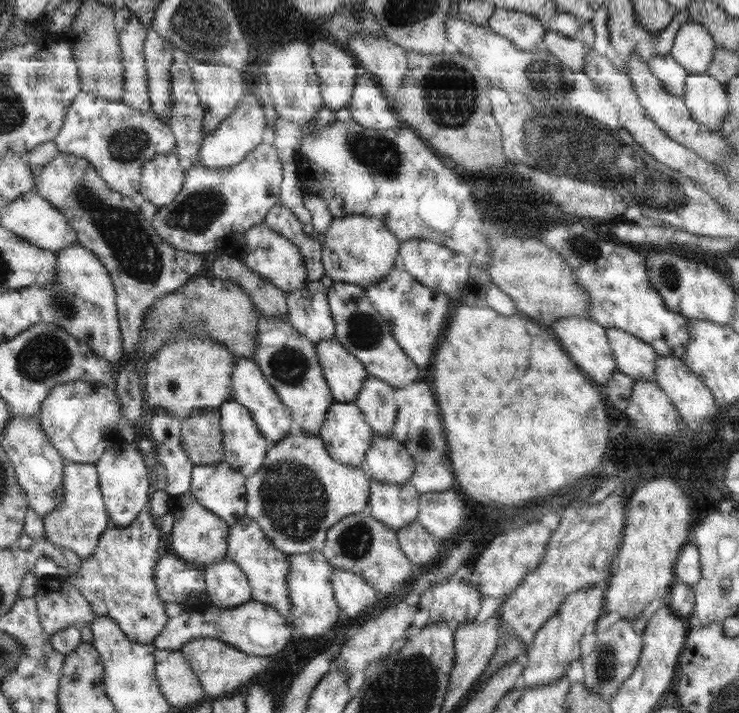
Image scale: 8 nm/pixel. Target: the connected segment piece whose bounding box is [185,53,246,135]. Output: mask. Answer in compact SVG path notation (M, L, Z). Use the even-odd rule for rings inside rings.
M185 54L188 58L187 64L192 72L193 85L195 86L202 109L204 110L202 128L206 135L209 134L209 132L217 130L222 120L230 115L230 112L238 106L238 102L240 102L240 99L246 94L243 76L240 71L234 68L222 64L204 63L194 57L194 55Z

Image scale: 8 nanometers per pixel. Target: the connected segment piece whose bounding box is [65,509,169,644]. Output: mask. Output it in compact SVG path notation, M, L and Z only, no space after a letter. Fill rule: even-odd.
M142 509L130 526L107 529L100 536L94 555L82 560L78 570L65 577L68 584L84 596L96 617L110 617L128 640L144 644L152 643L169 619L154 584L162 533L153 518Z

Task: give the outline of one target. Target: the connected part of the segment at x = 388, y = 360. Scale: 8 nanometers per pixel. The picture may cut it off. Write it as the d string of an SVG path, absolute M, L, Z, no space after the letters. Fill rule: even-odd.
M333 282L328 289L329 309L335 322L335 338L363 365L369 376L379 378L394 388L405 387L420 380L418 367L394 340L389 322L370 304L365 290L355 284Z

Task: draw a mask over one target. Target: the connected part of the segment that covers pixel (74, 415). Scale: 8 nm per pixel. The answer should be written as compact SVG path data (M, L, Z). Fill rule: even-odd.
M66 382L52 388L38 412L42 430L66 461L95 463L102 453L122 441L119 434L122 417L118 397L108 384L100 382Z

